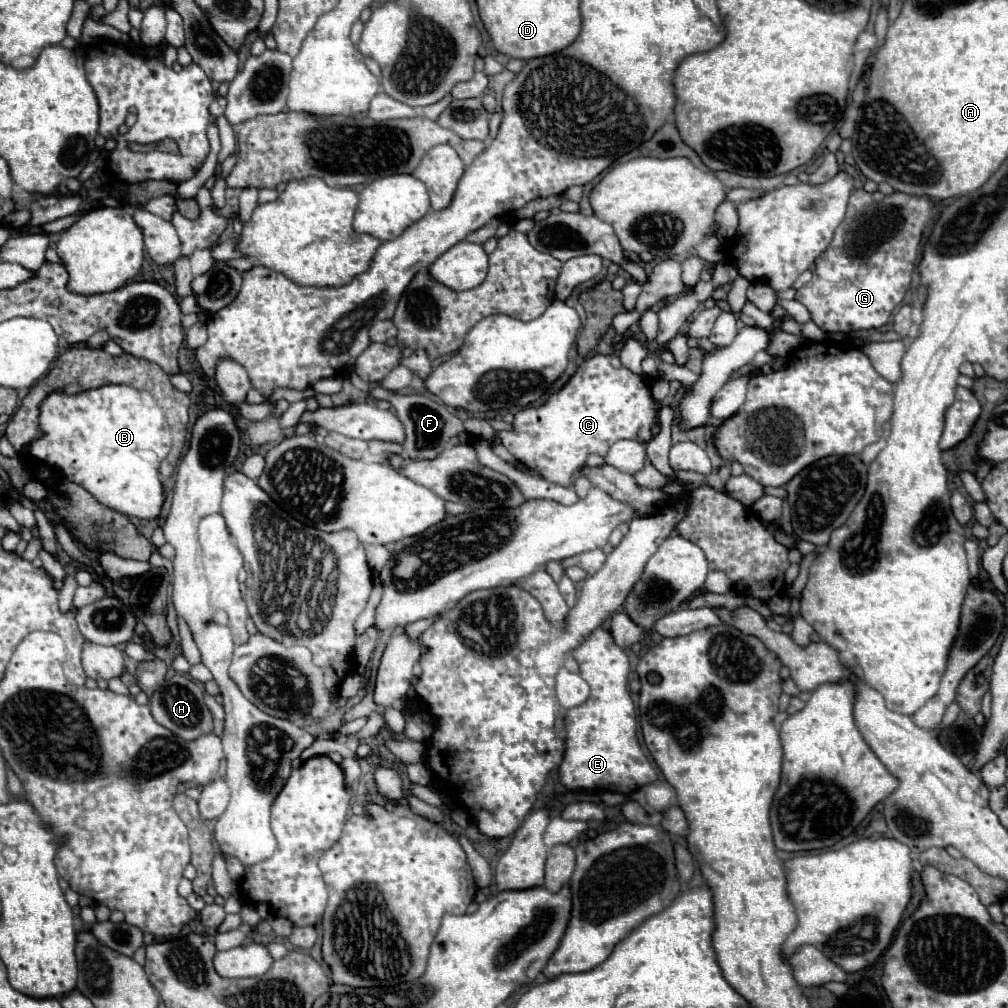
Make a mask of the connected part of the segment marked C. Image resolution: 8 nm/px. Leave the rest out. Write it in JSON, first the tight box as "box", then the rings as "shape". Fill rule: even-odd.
{"box":[494,353,658,487],"shape":[[[596,353],[584,359],[576,373],[568,379],[568,383],[548,397],[548,401],[540,407],[524,407],[514,415],[512,429],[498,431],[494,437],[502,441],[502,445],[518,459],[528,465],[528,469],[536,471],[540,477],[570,487],[572,479],[582,473],[586,459],[590,455],[606,455],[612,443],[620,439],[632,439],[640,443],[650,443],[654,433],[652,427],[658,423],[658,403],[652,399],[652,387],[646,377],[636,375],[626,367],[612,367],[608,355]]]}

